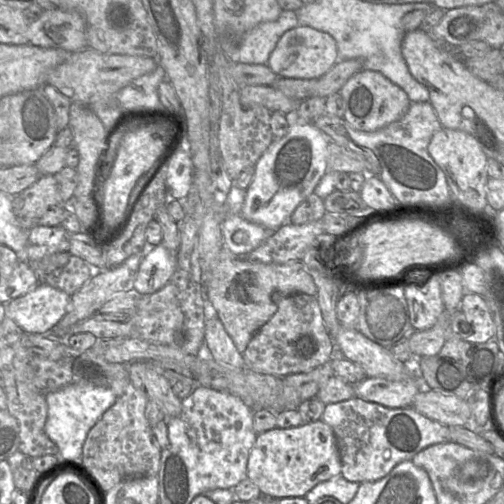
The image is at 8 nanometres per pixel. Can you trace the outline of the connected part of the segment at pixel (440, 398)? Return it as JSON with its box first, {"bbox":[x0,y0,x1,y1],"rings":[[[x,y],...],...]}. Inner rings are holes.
{"bbox":[410,389,471,427],"rings":[[[421,389],[410,407],[447,427],[464,427],[471,422],[471,412],[465,400],[430,389]]]}

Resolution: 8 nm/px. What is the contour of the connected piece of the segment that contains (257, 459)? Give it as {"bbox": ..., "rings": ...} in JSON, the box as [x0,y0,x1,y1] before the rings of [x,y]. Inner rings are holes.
{"bbox":[247,421,341,499],"rings":[[[324,421],[257,434],[247,464],[247,478],[269,499],[305,497],[317,484],[341,474],[341,460],[332,428]]]}

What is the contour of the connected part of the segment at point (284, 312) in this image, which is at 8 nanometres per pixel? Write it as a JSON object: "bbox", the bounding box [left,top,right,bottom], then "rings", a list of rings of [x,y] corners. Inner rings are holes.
{"bbox":[243,294,338,377],"rings":[[[292,294],[277,299],[277,311],[252,336],[243,352],[243,361],[248,370],[284,377],[331,362],[334,355],[338,355],[336,347],[325,328],[317,297]]]}

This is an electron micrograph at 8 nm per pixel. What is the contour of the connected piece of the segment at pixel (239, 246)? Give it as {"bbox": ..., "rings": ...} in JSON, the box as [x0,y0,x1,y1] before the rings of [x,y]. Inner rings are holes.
{"bbox":[221,184,273,257],"rings":[[[234,184],[225,196],[226,217],[221,223],[224,248],[237,257],[245,257],[256,249],[273,232],[267,228],[246,220],[241,210],[246,190]]]}

